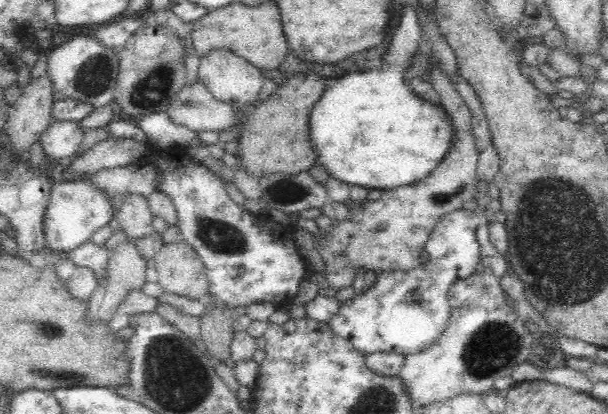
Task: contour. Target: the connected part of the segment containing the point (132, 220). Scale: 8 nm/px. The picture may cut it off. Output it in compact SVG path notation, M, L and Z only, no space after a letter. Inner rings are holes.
M127 193L117 212L117 222L124 234L134 239L149 237L155 231L152 226L153 220L147 197Z

